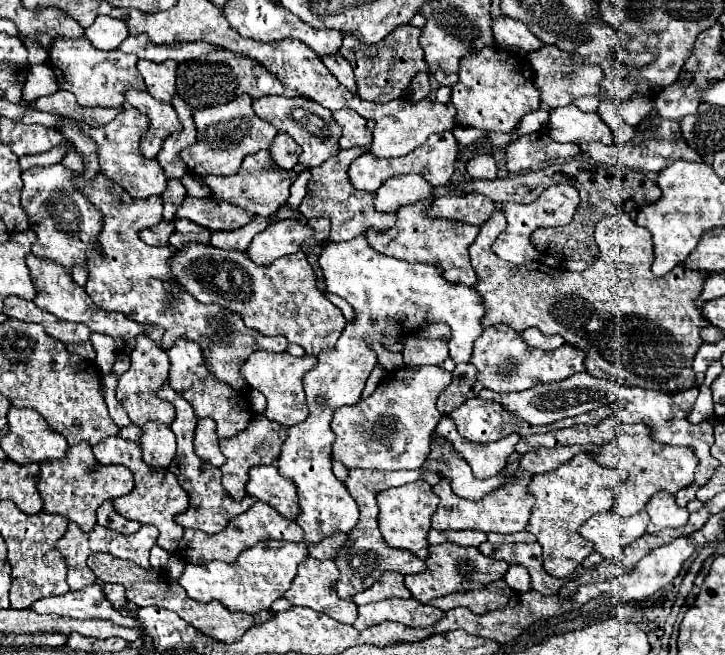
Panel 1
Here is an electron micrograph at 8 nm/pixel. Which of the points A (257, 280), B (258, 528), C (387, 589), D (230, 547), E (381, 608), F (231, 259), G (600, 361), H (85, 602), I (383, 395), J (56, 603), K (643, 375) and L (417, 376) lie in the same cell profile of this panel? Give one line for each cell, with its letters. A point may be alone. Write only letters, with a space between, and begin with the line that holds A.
A F
B D
C
E
G K
H J
I L

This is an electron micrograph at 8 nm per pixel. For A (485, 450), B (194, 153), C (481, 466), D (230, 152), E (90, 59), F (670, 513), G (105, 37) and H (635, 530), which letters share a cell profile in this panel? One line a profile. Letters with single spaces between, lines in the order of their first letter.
A C
B D
E
F
G
H

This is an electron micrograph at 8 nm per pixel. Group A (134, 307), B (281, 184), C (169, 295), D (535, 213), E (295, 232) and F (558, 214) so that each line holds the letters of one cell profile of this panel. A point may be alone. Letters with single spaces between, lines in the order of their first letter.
A C
B
D F
E

